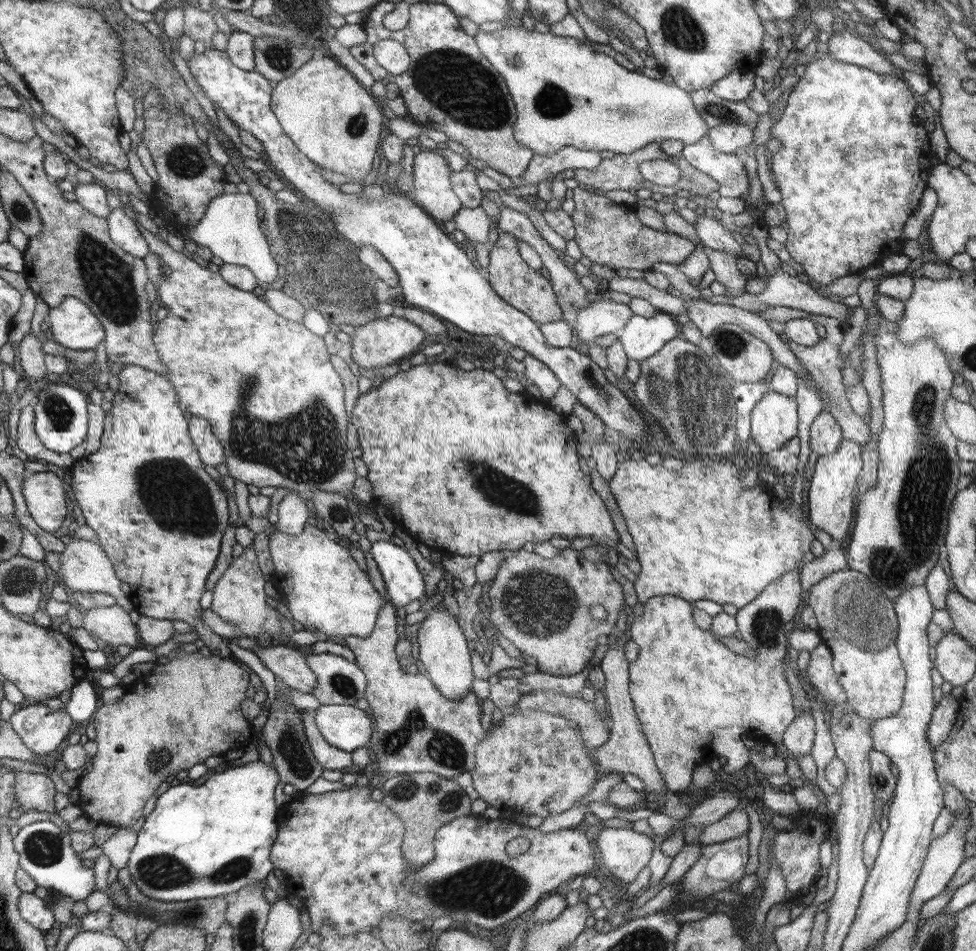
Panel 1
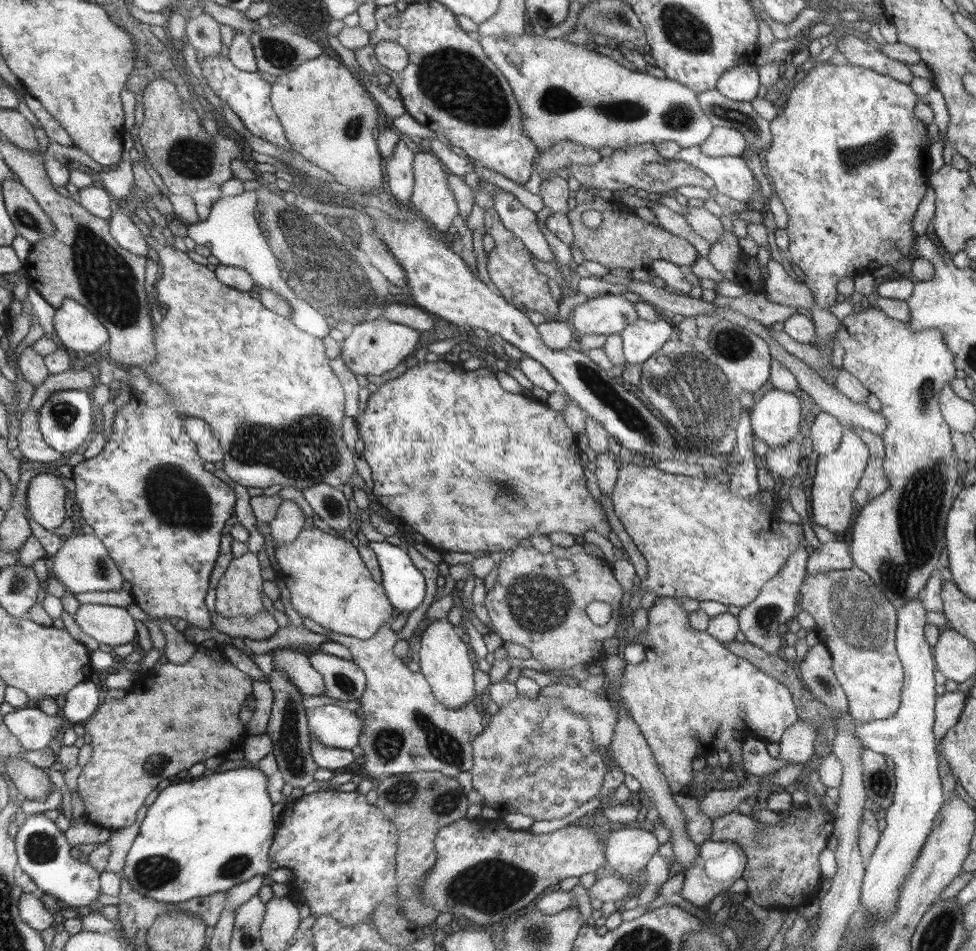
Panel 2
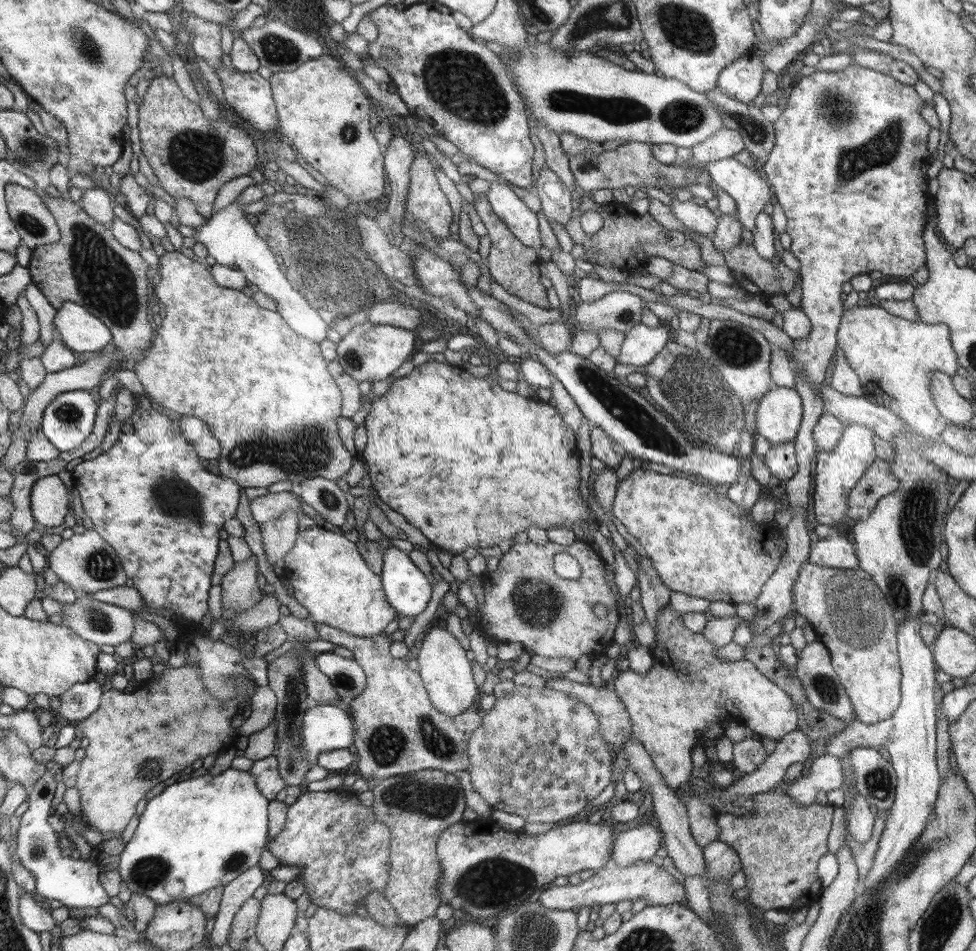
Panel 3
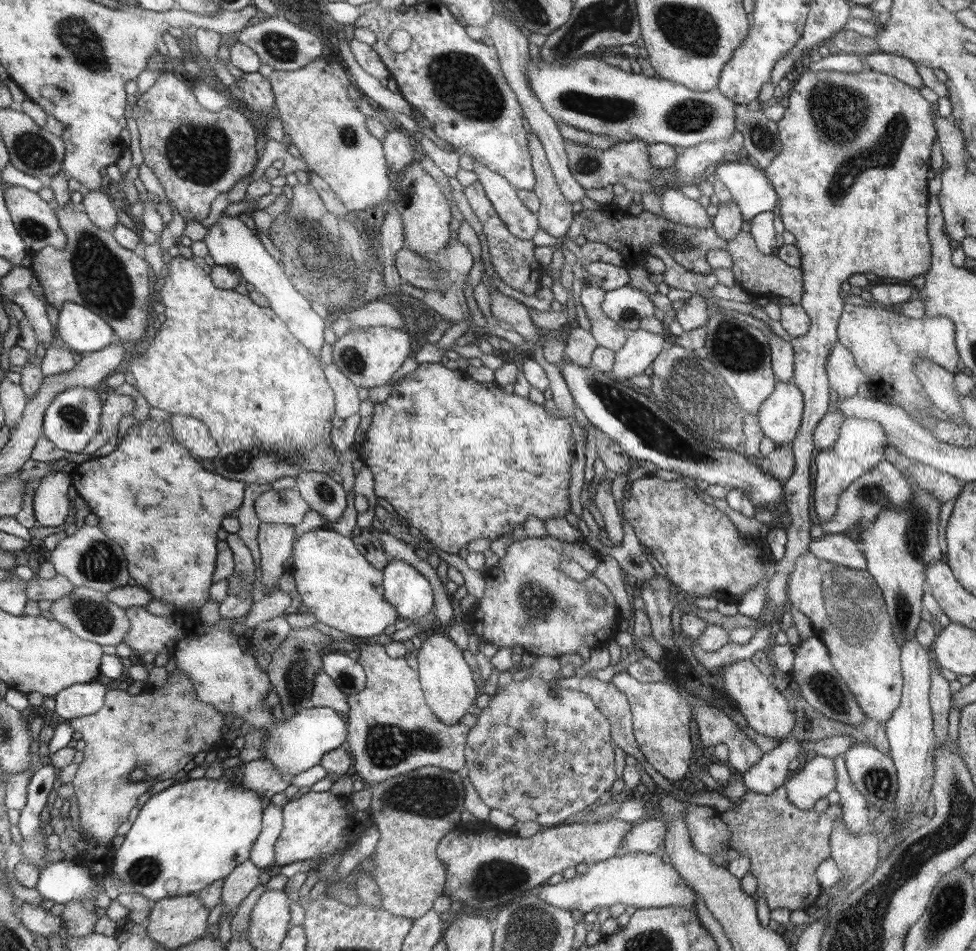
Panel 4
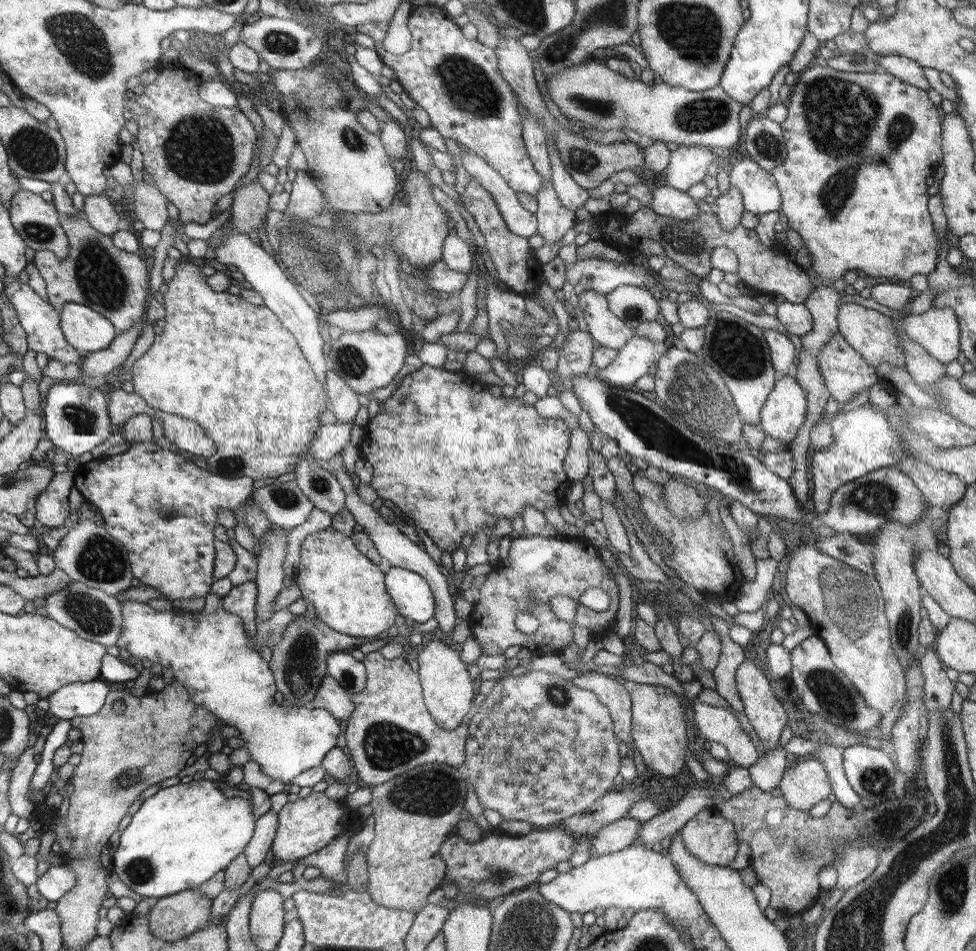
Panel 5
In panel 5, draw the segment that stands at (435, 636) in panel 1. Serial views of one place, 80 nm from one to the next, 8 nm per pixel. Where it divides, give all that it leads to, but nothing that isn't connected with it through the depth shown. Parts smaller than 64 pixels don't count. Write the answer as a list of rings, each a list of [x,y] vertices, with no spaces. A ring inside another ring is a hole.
[[[431,640],[419,652],[416,658],[423,687],[424,705],[430,712],[434,721],[445,730],[456,729],[463,716],[467,714],[471,700],[475,696],[471,678],[467,674],[467,664],[459,660],[459,654],[440,641]]]

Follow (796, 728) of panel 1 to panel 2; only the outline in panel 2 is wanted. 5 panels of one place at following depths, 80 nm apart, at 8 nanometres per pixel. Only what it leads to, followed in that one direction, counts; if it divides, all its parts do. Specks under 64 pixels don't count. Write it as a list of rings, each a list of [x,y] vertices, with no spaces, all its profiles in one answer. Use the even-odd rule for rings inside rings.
[[[795,721],[784,730],[784,736],[778,742],[779,753],[776,757],[788,764],[803,764],[814,753],[815,730],[805,721]]]

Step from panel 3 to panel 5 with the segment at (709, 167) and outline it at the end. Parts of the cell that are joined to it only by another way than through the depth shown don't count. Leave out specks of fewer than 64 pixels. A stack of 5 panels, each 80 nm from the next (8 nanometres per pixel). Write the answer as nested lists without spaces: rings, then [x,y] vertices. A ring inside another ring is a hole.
[[[749,158],[727,169],[730,186],[737,189],[747,213],[759,215],[776,212],[780,208],[780,194],[769,172],[761,169]]]

